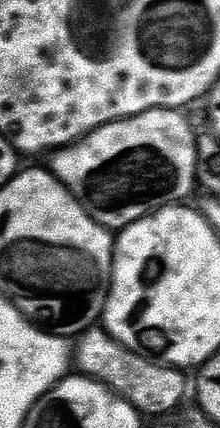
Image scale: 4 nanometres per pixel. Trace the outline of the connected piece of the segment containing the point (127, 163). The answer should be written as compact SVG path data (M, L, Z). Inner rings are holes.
M154 108L139 116L129 116L126 120L114 120L102 128L57 149L48 163L49 171L61 184L66 185L74 197L82 201L90 217L111 230L121 230L143 220L162 205L178 206L193 194L198 178L199 146L196 132L190 129L183 113L169 108ZM154 172L163 176L162 184L154 184Z

